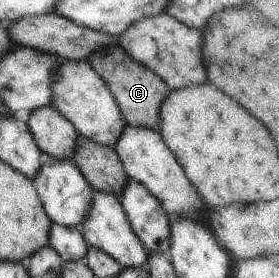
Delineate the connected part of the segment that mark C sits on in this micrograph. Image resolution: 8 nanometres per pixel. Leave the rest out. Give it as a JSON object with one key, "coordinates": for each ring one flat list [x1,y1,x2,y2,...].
{"coordinates":[[120,43,96,49,88,57,88,61,94,71,106,81,106,85,108,85,124,119,127,121,127,125,140,125,140,127,158,130,160,127,160,105,164,103,164,97,170,91,161,77,158,77,156,73,140,62,134,61,122,49]]}

